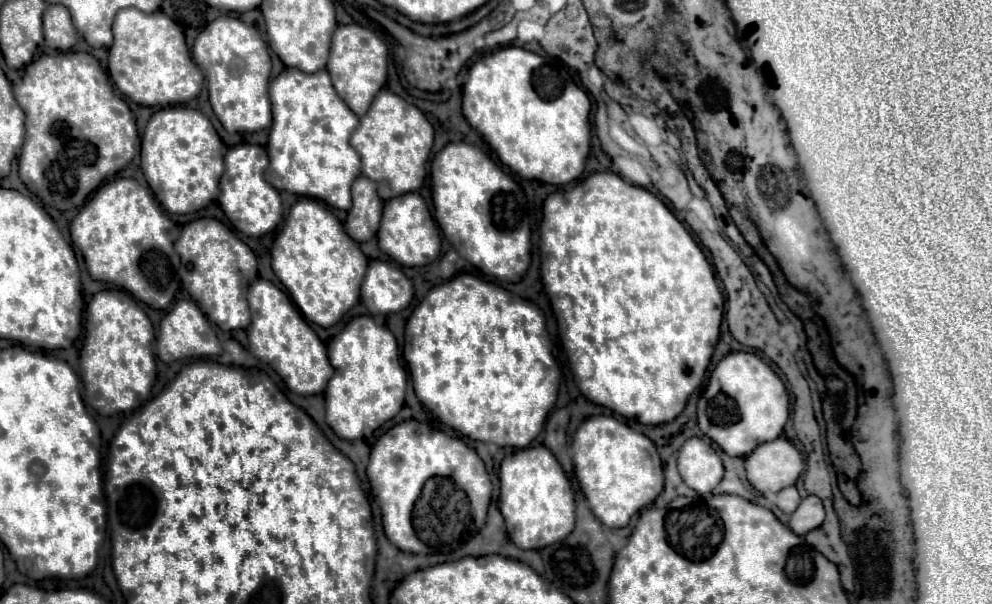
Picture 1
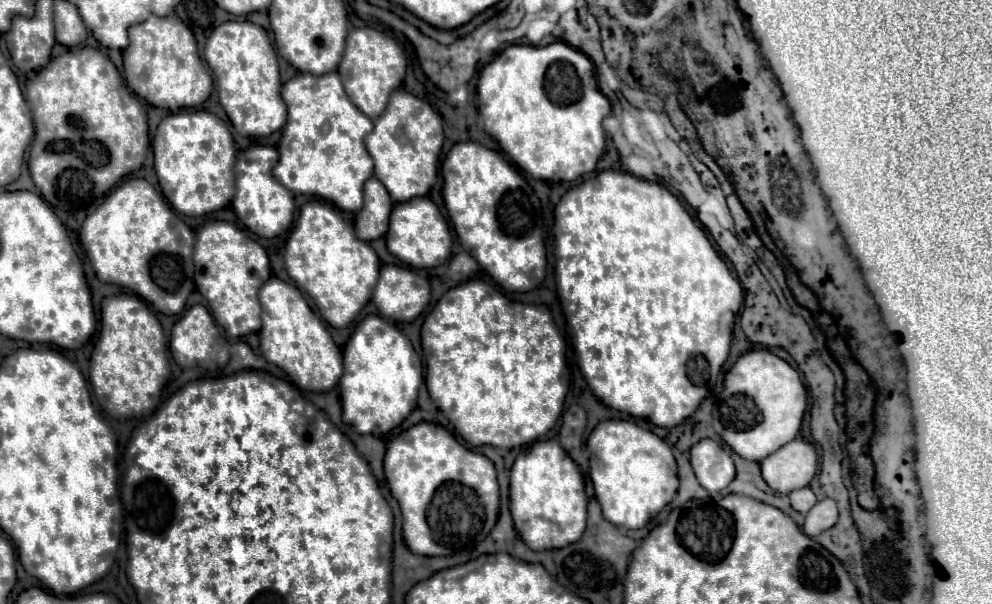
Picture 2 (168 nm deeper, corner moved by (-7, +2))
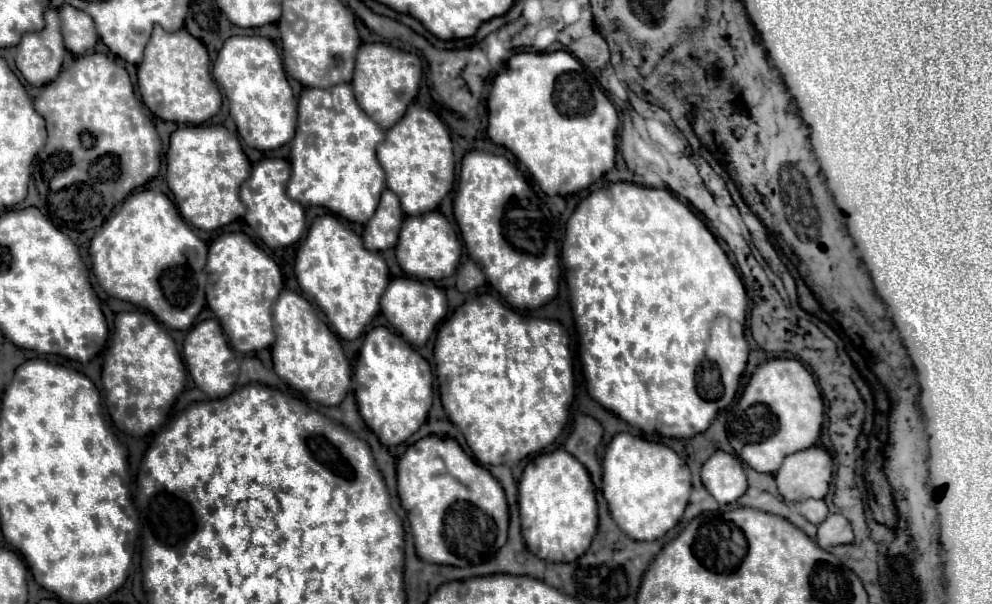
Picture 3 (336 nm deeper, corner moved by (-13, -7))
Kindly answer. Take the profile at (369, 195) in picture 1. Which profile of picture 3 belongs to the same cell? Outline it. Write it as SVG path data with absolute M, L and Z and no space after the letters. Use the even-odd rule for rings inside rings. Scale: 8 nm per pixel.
M386 189L382 193L378 211L364 227L364 235L362 235L364 247L368 251L392 249L398 241L398 231L402 221L404 221L404 213L400 209L400 201L390 189Z

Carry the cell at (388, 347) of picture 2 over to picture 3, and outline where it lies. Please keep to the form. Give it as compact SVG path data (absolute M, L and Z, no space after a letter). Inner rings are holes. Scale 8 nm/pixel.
M376 327L366 335L354 369L354 393L362 419L376 433L382 445L400 445L420 429L432 405L432 381L434 377L428 361L416 349L412 349L400 335L390 333L386 327Z

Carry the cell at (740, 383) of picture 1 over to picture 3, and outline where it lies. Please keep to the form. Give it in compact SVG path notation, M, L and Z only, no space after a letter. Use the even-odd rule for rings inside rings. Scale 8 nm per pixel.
M772 359L754 371L736 403L734 423L728 423L728 441L754 471L776 473L784 457L816 445L822 423L824 401L810 371L796 359Z

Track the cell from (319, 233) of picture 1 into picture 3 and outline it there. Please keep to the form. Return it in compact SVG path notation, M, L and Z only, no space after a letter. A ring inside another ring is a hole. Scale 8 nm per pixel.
M330 213L314 219L304 245L300 245L296 253L294 273L300 289L326 313L336 335L348 341L358 339L372 317L380 311L380 297L390 281L382 257L364 249L362 237Z

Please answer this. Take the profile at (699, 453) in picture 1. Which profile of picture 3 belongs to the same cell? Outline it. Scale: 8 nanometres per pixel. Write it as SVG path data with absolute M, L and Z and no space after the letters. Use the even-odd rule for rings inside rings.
M716 451L702 465L702 483L720 505L734 503L748 489L740 459L724 451Z

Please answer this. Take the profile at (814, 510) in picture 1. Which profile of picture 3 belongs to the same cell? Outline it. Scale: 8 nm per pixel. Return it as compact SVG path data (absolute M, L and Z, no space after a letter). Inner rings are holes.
M836 513L836 515L828 515L826 521L818 527L818 537L816 537L818 545L822 549L828 549L832 545L846 545L846 543L854 543L854 533L850 527L850 521Z

